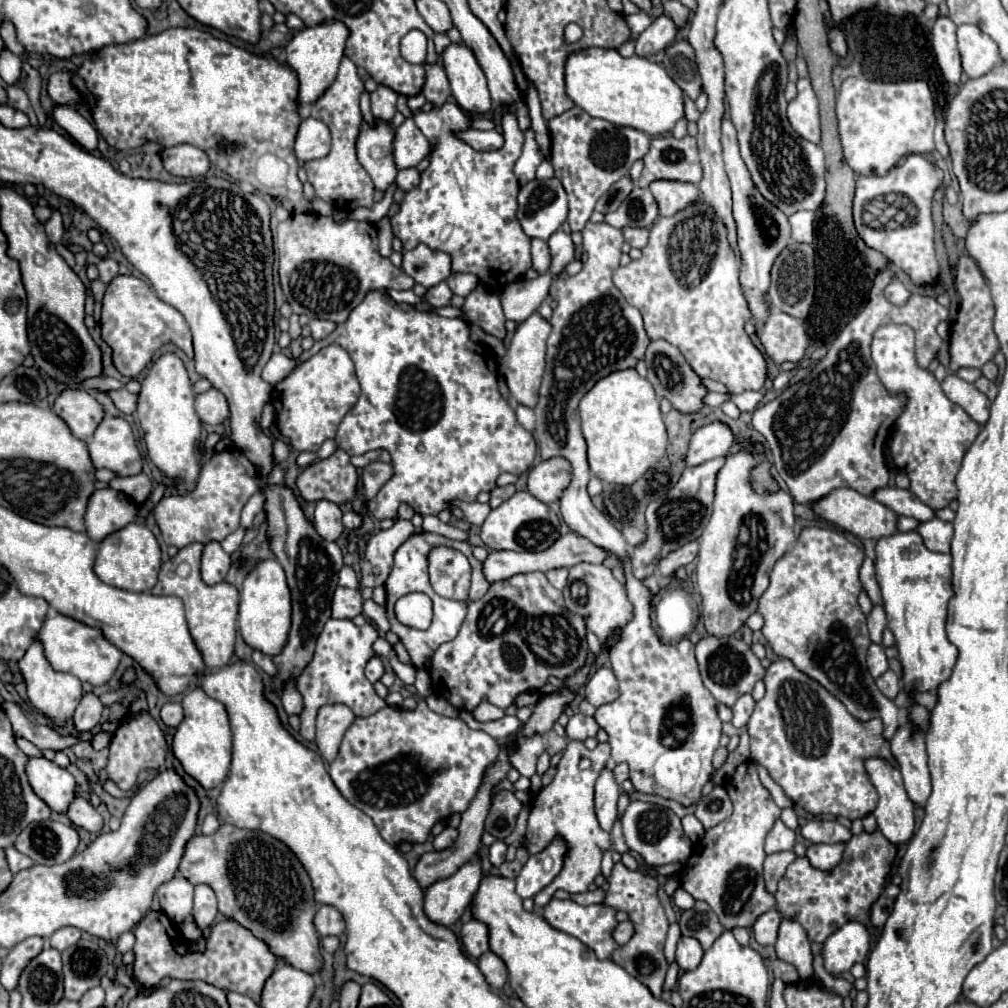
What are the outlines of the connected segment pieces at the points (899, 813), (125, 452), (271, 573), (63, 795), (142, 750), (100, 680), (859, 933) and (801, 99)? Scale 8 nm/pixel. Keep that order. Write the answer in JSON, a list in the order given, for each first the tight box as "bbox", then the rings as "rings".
[{"bbox":[864,758,914,844],"rings":[[[866,758],[864,760],[864,768],[866,768],[866,774],[870,778],[870,782],[874,784],[874,788],[878,790],[878,806],[874,808],[874,818],[878,822],[878,828],[880,832],[892,842],[892,844],[902,844],[902,842],[908,842],[912,838],[912,832],[914,832],[914,804],[910,802],[904,786],[902,786],[902,774],[900,770],[884,760],[884,758]]]},{"bbox":[86,416,142,476],"rings":[[[104,416],[92,438],[86,442],[94,468],[106,468],[124,476],[136,476],[142,470],[142,458],[136,448],[130,424],[124,418]]]},{"bbox":[238,560,290,656],"rings":[[[260,560],[246,576],[240,592],[240,608],[238,608],[238,628],[244,642],[250,648],[256,648],[268,656],[276,654],[280,646],[284,646],[284,638],[288,638],[290,626],[290,590],[286,584],[286,576],[282,566],[274,560]]]},{"bbox":[26,758,74,814],"rings":[[[28,758],[26,774],[32,790],[50,806],[50,810],[64,814],[68,802],[74,798],[74,778],[48,758]]]},{"bbox":[106,712,168,790],"rings":[[[142,712],[140,716],[126,718],[124,722],[120,722],[118,730],[114,732],[106,774],[112,782],[116,782],[116,786],[120,790],[130,790],[130,780],[136,780],[136,776],[142,768],[146,768],[146,770],[160,768],[164,764],[166,752],[168,752],[168,744],[166,744],[166,738],[164,738],[160,726],[156,724],[156,720],[150,714]]]},{"bbox":[34,614,122,686],"rings":[[[64,614],[46,618],[34,640],[40,640],[40,644],[44,646],[44,654],[54,670],[70,672],[76,678],[80,678],[82,682],[90,682],[92,686],[106,684],[112,678],[112,674],[116,672],[120,656],[122,656],[122,652],[110,640],[104,638],[100,628],[86,626]]]},{"bbox":[822,922,870,976],"rings":[[[848,922],[840,930],[836,930],[822,946],[824,968],[838,976],[848,972],[856,962],[864,962],[870,950],[870,934],[868,928],[860,922]]]},{"bbox":[788,78,820,144],"rings":[[[808,78],[798,80],[798,96],[788,102],[788,120],[792,128],[814,144],[820,142],[820,120],[818,120],[818,100]]]}]

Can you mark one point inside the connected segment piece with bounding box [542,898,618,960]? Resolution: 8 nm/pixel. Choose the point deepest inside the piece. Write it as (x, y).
(592, 925)

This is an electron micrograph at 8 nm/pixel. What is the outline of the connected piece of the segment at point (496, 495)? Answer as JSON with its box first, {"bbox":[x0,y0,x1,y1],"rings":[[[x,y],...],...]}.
{"bbox":[490,486,516,508],"rings":[[[514,486],[494,488],[494,490],[490,492],[490,506],[492,506],[492,508],[498,508],[498,506],[500,506],[504,500],[508,500],[514,492],[516,492],[516,490],[514,490]]]}

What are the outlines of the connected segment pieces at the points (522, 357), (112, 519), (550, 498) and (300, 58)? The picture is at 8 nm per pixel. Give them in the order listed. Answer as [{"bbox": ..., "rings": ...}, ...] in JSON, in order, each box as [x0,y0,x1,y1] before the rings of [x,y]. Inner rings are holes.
[{"bbox":[498,314,550,408],"rings":[[[532,314],[528,320],[520,322],[516,328],[516,334],[510,342],[510,348],[506,356],[498,362],[498,370],[504,374],[506,384],[510,388],[510,396],[528,408],[534,408],[538,402],[538,390],[544,374],[544,354],[546,354],[546,338],[550,334],[550,324],[540,318],[540,314]]]},{"bbox":[84,488,146,542],"rings":[[[112,488],[96,490],[90,496],[84,518],[86,518],[86,534],[94,542],[104,540],[108,534],[124,528],[130,522],[140,524],[146,522],[146,518],[138,514],[138,506],[134,502],[128,502],[124,494]]]},{"bbox":[528,458,570,504],"rings":[[[550,458],[530,468],[528,472],[528,492],[544,504],[550,504],[560,498],[562,490],[570,482],[570,466],[564,458]]]},{"bbox":[286,20,350,104],"rings":[[[332,20],[332,22],[322,22],[312,28],[302,28],[288,44],[286,44],[286,54],[288,54],[288,66],[292,66],[298,72],[300,80],[300,92],[298,92],[298,102],[312,104],[324,90],[332,84],[332,78],[336,78],[336,70],[340,66],[340,58],[344,56],[344,44],[350,36],[350,30],[346,28],[344,22]]]}]

